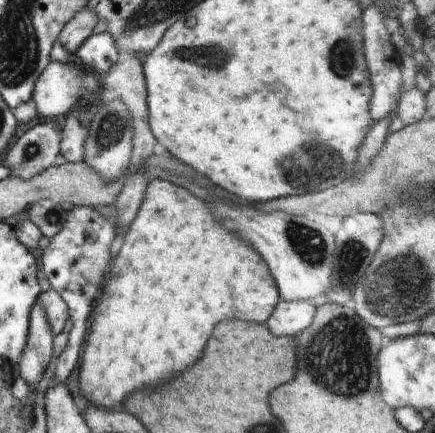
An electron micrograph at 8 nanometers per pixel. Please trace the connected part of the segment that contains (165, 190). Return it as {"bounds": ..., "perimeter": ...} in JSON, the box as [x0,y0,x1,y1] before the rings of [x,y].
{"bounds":[79,179,281,409],"perimeter":[[[162,179],[151,180],[147,184],[142,206],[131,222],[119,254],[112,259],[103,288],[98,300],[96,300],[92,324],[86,339],[86,350],[82,354],[82,364],[79,367],[80,390],[84,394],[84,398],[88,398],[90,405],[96,405],[102,409],[121,408],[123,402],[132,393],[135,393],[138,388],[142,388],[146,384],[164,382],[164,380],[172,378],[176,372],[180,372],[180,370],[188,368],[190,364],[194,364],[202,356],[202,350],[204,350],[204,346],[206,346],[206,342],[208,342],[208,338],[210,338],[210,334],[214,330],[214,324],[218,324],[220,320],[230,320],[230,318],[240,316],[240,312],[236,314],[236,310],[244,310],[244,318],[248,318],[250,322],[258,322],[258,324],[266,322],[280,299],[281,296],[279,295],[276,281],[266,266],[264,259],[252,245],[249,245],[248,241],[245,241],[242,237],[239,238],[238,233],[233,233],[233,230],[226,228],[221,218],[213,213],[208,203],[193,195],[187,188]]]}

